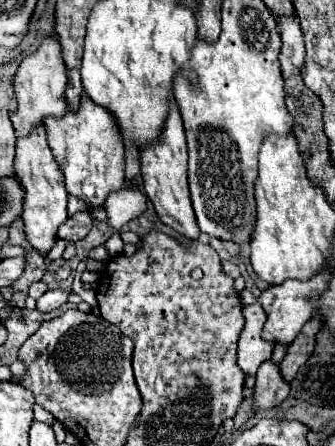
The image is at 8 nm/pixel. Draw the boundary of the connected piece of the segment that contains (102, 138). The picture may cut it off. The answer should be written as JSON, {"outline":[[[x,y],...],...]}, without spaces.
{"outline":[[[87,95],[79,105],[79,111],[67,111],[65,117],[45,119],[49,147],[55,153],[55,161],[59,161],[59,169],[63,173],[63,185],[67,185],[67,193],[85,201],[91,209],[105,207],[109,193],[123,189],[125,181],[125,147],[119,139],[119,131],[115,129],[115,117],[105,107],[95,105]]]}

